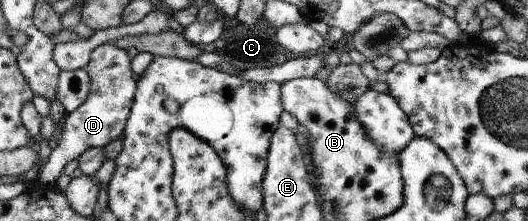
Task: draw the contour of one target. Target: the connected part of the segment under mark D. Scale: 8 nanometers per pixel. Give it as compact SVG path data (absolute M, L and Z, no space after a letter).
M99 45L91 53L86 71L90 78L89 95L83 105L66 114L61 140L51 151L48 162L39 171L40 184L55 186L69 161L80 158L85 151L92 150L93 147L106 147L124 134L127 119L132 111L138 79L136 73L132 71L132 58L129 57L129 53L124 48L119 49L117 45Z

